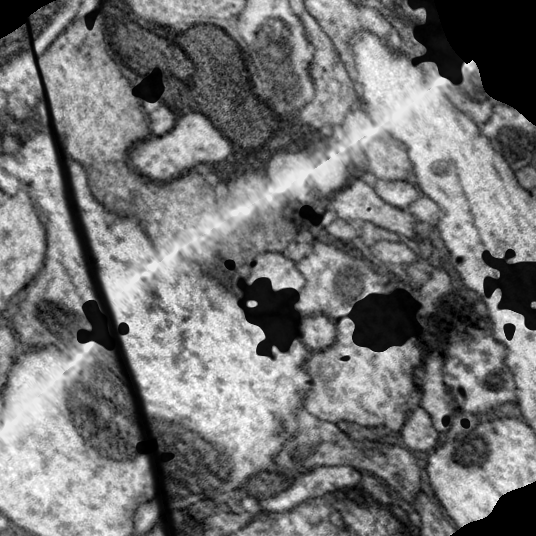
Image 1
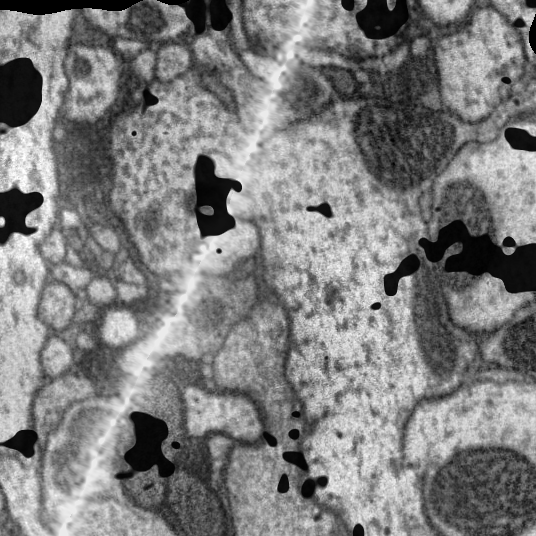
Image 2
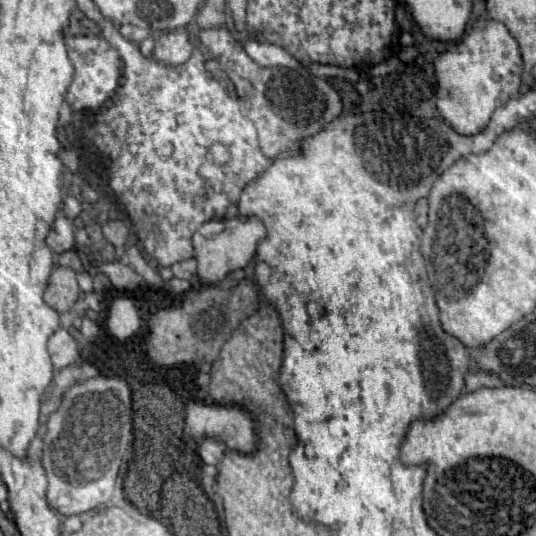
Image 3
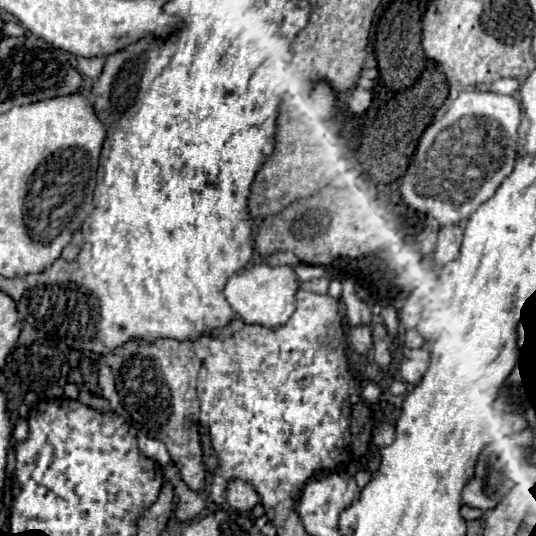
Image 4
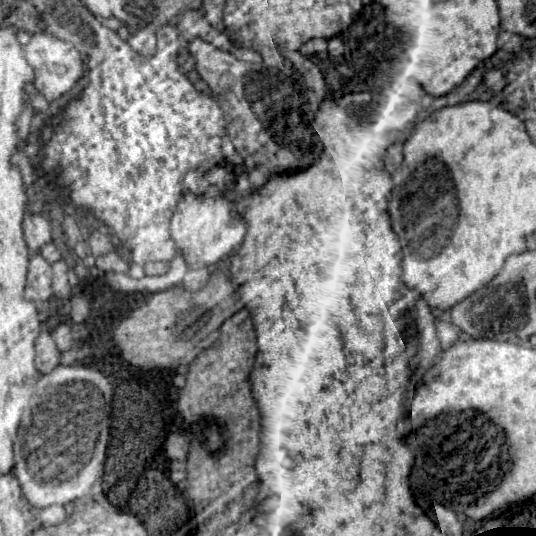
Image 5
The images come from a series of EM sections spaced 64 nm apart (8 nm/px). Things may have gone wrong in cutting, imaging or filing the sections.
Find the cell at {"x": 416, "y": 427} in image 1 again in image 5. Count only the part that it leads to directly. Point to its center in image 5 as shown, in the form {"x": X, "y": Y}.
{"x": 144, "y": 42}

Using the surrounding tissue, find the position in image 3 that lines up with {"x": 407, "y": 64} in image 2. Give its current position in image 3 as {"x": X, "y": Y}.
{"x": 403, "y": 73}

